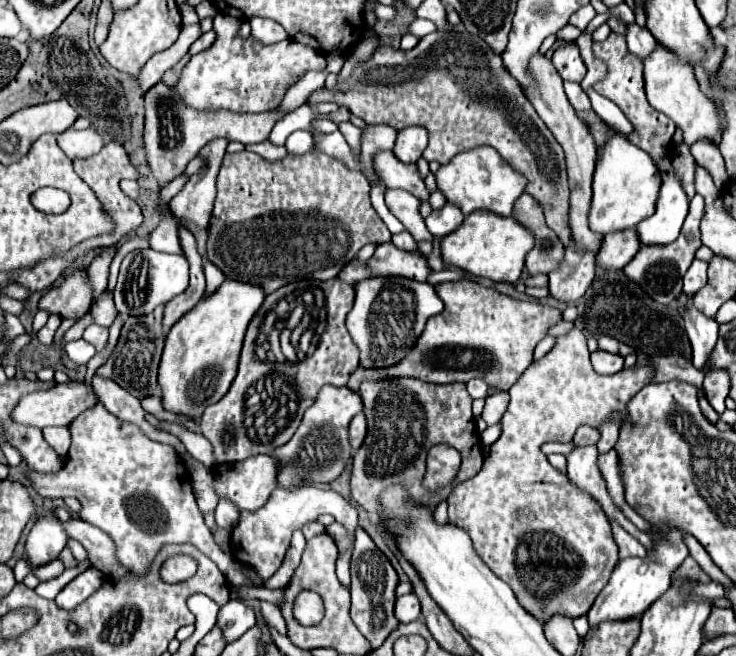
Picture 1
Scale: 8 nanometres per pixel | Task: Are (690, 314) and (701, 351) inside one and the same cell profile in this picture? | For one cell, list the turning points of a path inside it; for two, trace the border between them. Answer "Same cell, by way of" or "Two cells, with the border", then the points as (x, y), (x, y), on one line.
Same cell, by way of (692, 331)

